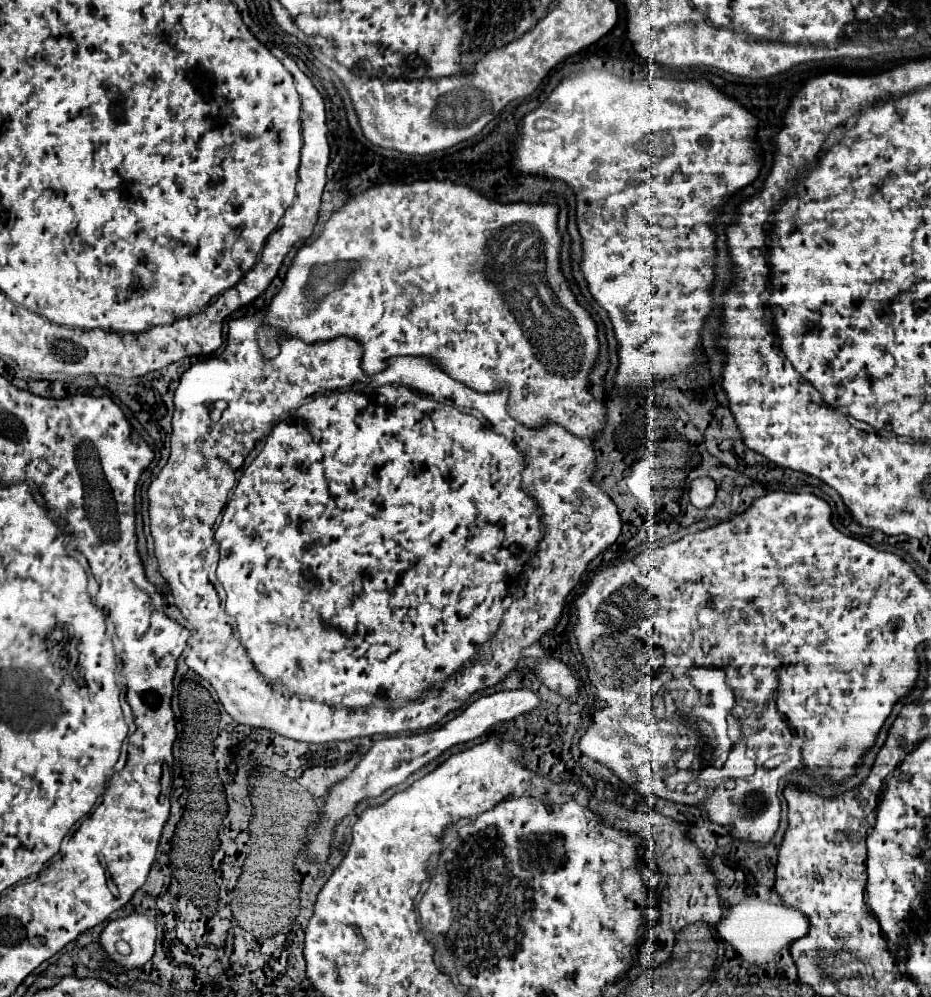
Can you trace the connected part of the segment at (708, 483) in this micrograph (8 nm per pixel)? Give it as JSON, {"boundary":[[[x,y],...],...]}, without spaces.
{"boundary":[[[695,478],[689,482],[689,500],[695,508],[707,508],[713,504],[717,486],[711,478]]]}

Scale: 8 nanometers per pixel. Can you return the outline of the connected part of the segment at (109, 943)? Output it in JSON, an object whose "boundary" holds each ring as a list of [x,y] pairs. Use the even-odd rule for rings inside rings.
{"boundary":[[[131,914],[131,916],[109,922],[105,926],[105,930],[101,932],[99,944],[107,952],[109,960],[131,970],[131,968],[141,968],[145,962],[151,960],[155,936],[157,936],[155,922],[151,922],[143,914]],[[119,940],[123,940],[131,946],[131,952],[127,956],[123,956],[115,950],[115,944]]]}

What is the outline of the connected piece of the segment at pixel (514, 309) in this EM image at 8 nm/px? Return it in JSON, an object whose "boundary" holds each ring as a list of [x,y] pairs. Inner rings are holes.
{"boundary":[[[417,180],[411,184],[381,184],[373,186],[353,198],[349,198],[341,208],[337,208],[331,218],[325,222],[321,236],[299,248],[295,254],[281,290],[275,294],[271,304],[265,308],[263,314],[263,328],[259,330],[259,344],[261,352],[267,358],[275,358],[279,354],[279,336],[287,338],[299,338],[307,344],[325,342],[337,336],[353,338],[363,348],[361,368],[367,376],[379,374],[387,368],[387,360],[391,356],[425,356],[433,364],[437,364],[443,372],[447,372],[453,380],[459,380],[461,384],[469,384],[471,390],[477,392],[497,392],[507,388],[509,390],[509,402],[507,410],[509,414],[519,420],[527,428],[543,428],[547,424],[559,424],[567,432],[585,438],[595,440],[597,434],[607,424],[607,404],[601,404],[593,398],[589,392],[589,372],[597,362],[599,354],[598,327],[593,322],[591,314],[577,304],[569,282],[565,280],[561,272],[561,234],[557,228],[557,216],[559,206],[557,204],[531,204],[531,202],[513,202],[513,204],[501,204],[479,190],[473,190],[471,186],[457,184],[451,180]]]}

